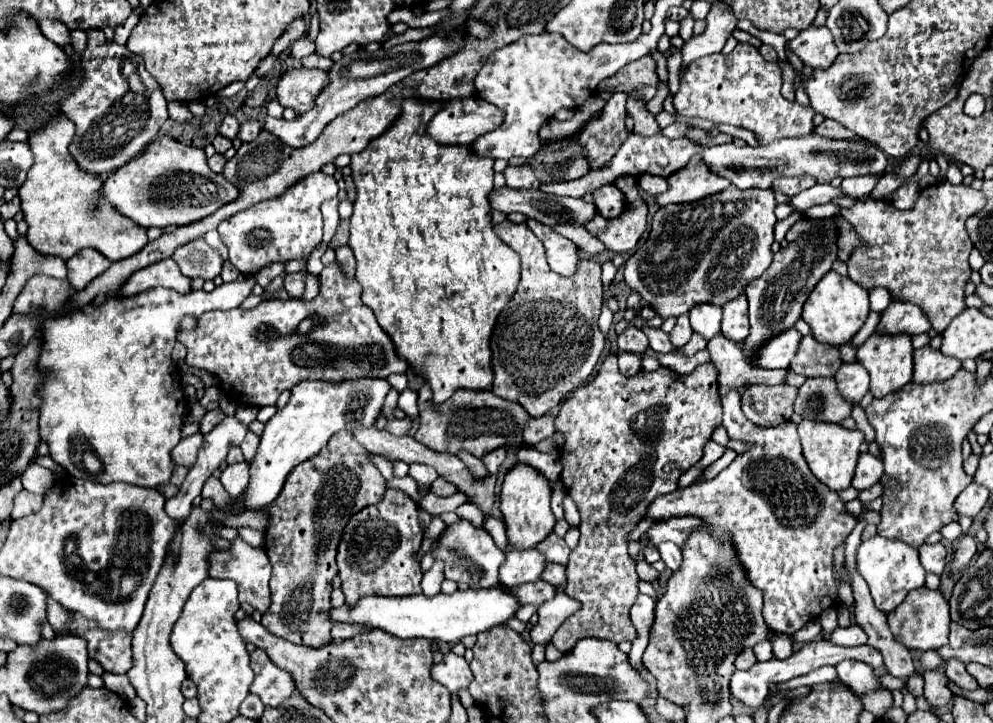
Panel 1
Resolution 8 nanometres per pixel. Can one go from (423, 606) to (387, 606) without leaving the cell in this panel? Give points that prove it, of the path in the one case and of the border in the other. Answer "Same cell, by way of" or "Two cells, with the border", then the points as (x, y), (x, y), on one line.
Same cell, by way of (405, 610)

